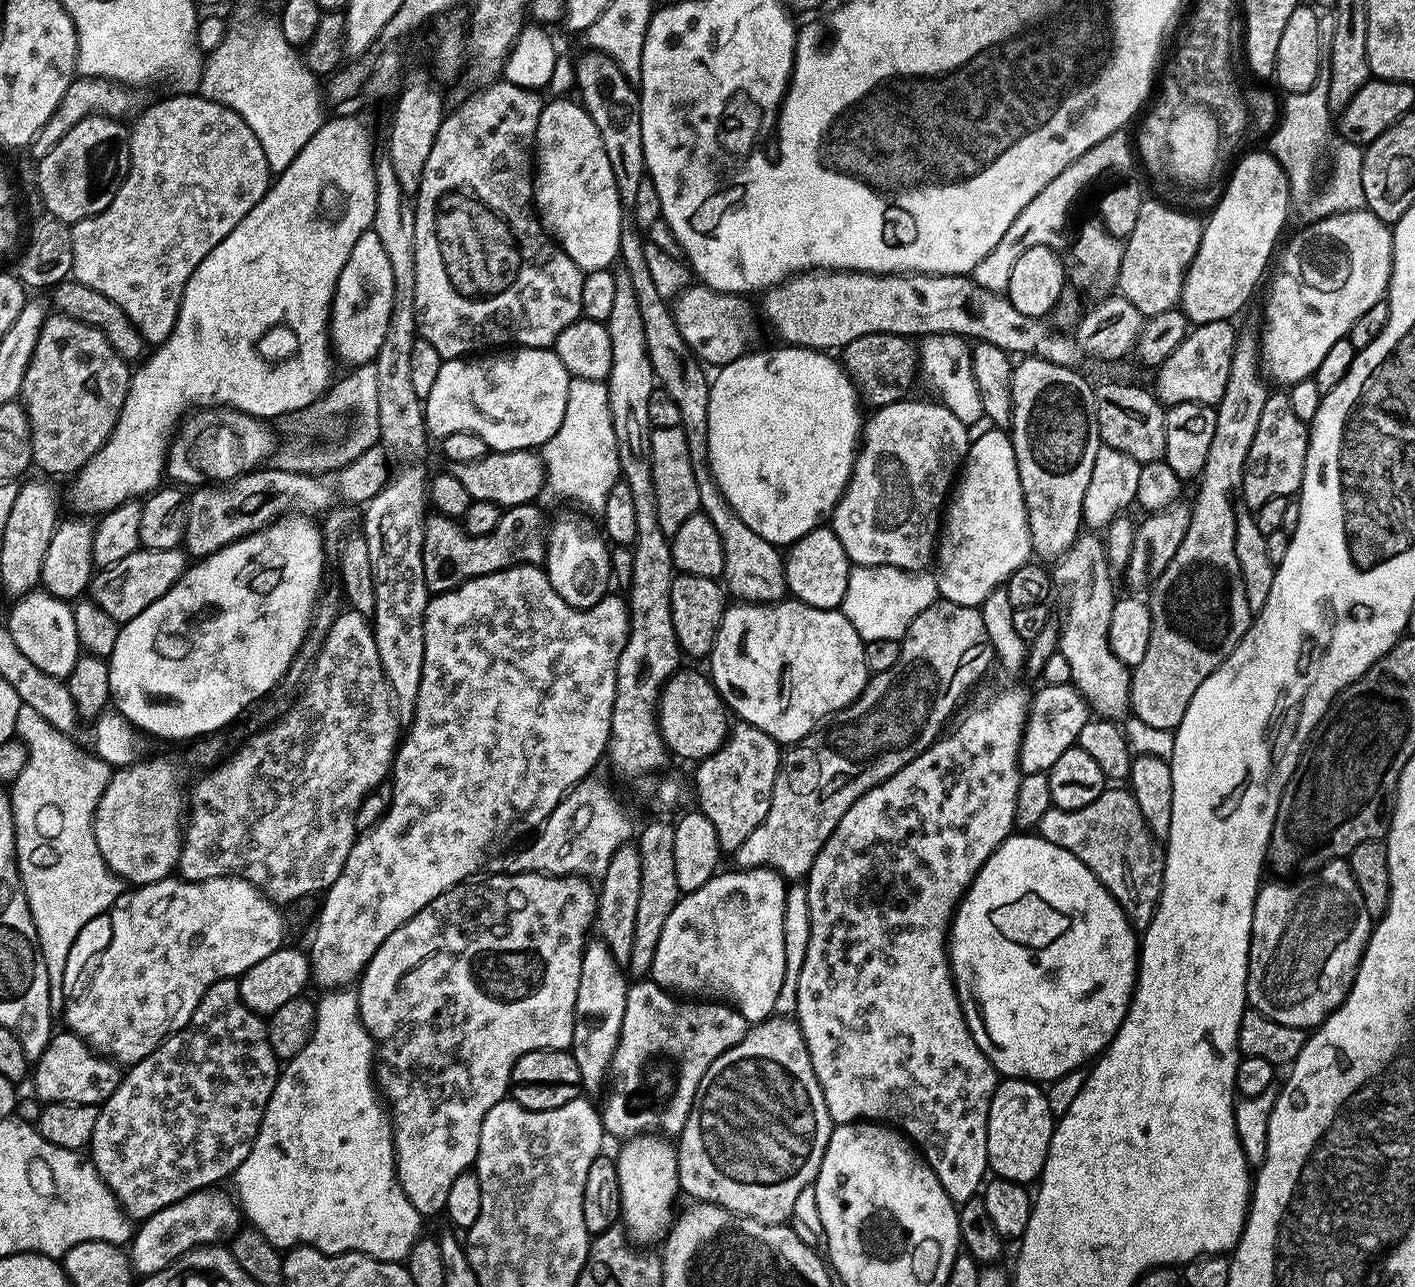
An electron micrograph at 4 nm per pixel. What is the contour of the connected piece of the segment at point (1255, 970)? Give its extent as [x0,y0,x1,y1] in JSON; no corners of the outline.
[1248,859,1374,1030]

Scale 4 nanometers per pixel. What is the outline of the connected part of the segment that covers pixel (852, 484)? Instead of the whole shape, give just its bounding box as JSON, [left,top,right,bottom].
[830,398,970,572]

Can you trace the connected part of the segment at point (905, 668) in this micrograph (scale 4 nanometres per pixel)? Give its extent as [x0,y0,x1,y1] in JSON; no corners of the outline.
[734,598,994,882]

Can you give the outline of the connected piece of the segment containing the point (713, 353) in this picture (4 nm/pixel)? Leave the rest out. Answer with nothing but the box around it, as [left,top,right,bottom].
[671,282,758,366]

